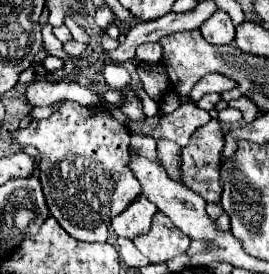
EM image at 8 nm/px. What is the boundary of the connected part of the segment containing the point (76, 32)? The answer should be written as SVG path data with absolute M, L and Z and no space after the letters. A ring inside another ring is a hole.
M67 17L65 19L65 25L67 26L67 28L70 30L73 39L75 41L84 43L84 44L88 44L90 41L90 35L89 35L89 31L87 28L83 28L79 25L77 25L76 23L74 23L74 20L70 17Z

